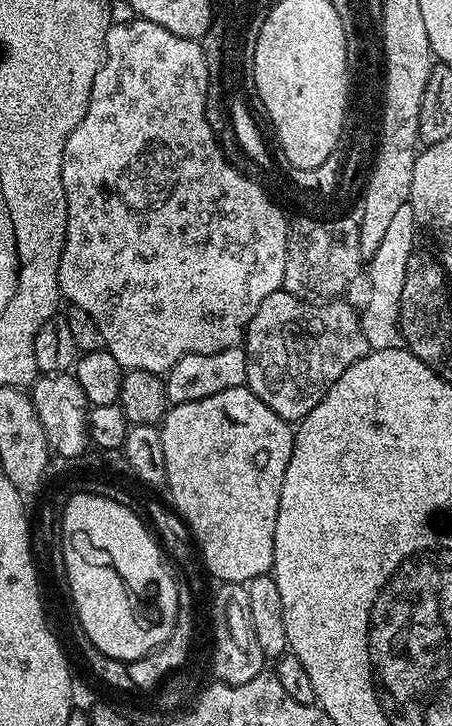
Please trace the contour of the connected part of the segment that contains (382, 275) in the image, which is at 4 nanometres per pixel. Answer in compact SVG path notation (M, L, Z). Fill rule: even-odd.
M411 203L398 206L394 218L390 221L386 235L378 246L378 254L366 264L366 280L368 276L368 301L360 312L360 329L366 334L366 342L373 352L390 350L403 345L400 333L400 303L402 302L402 286L406 286L406 266L413 252L417 251L416 232L418 225L414 218Z

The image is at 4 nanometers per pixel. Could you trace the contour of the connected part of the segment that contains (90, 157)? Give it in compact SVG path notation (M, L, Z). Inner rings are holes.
M131 19L124 20L121 24L113 23L109 27L106 42L104 43L104 63L100 65L98 74L94 78L94 86L90 90L90 106L86 106L86 118L82 118L82 122L78 122L78 126L74 126L70 138L66 138L64 157L62 158L62 186L68 203L68 233L64 243L64 253L58 266L58 282L60 283L61 297L71 307L86 310L86 314L90 314L90 318L94 318L94 326L98 326L98 334L103 347L110 354L114 354L114 358L118 358L118 362L124 369L146 370L147 372L166 374L174 366L174 362L178 362L178 358L182 358L186 354L214 354L218 350L237 347L243 341L244 334L248 331L248 324L254 318L254 314L258 314L258 306L262 306L262 302L266 302L266 298L270 298L270 294L281 291L284 275L286 274L286 267L283 265L284 230L283 221L280 221L277 216L272 215L262 219L262 212L254 212L254 204L246 204L246 181L240 179L240 176L232 172L232 169L225 167L224 162L219 160L220 153L217 152L217 148L212 142L212 136L209 136L209 125L204 123L204 104L202 102L202 93L204 93L205 86L204 64L203 60L200 59L200 52L196 50L195 40L185 36L178 36L170 30L166 30L166 26L158 26L149 20Z

